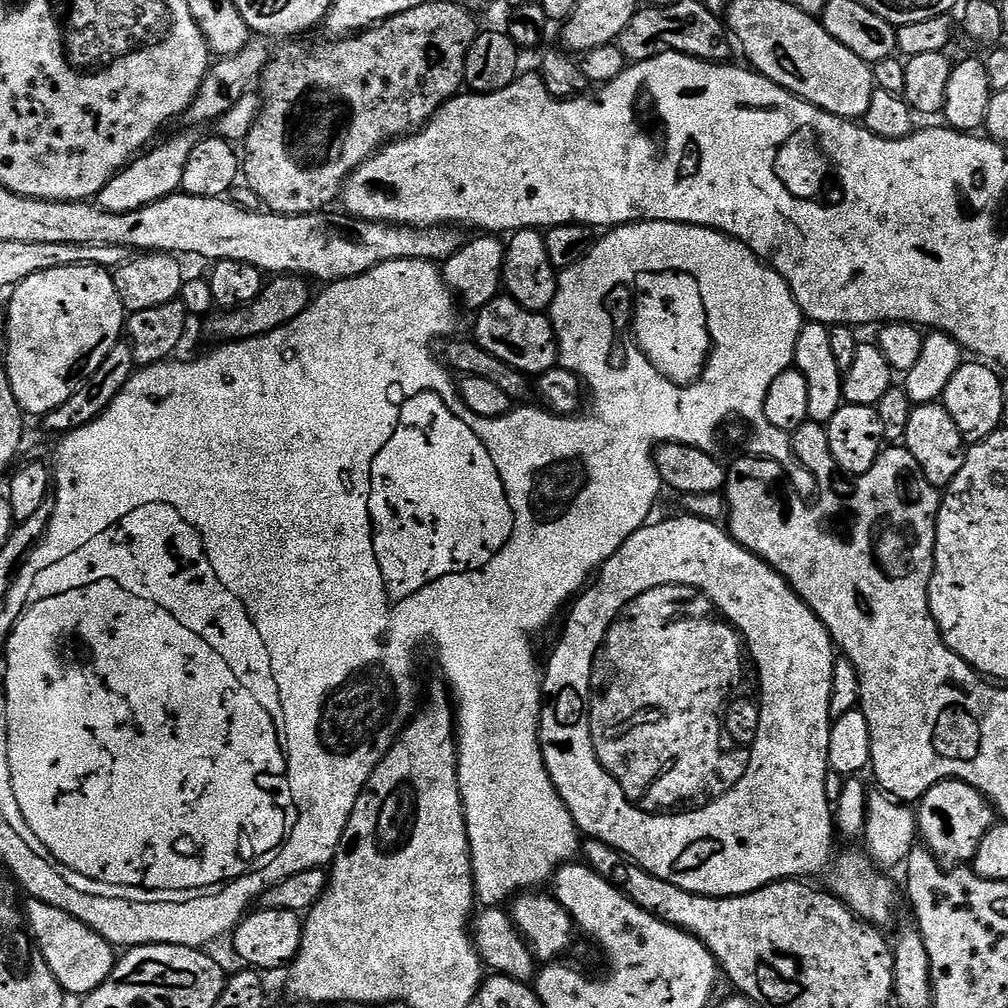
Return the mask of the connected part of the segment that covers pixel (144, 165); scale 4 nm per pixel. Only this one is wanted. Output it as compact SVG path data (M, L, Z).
M190 131L194 132L180 132L177 136L166 141L165 144L157 143L155 146L149 147L143 154L125 164L116 176L110 178L110 182L106 182L106 186L94 197L95 203L110 214L130 214L130 210L142 210L162 198L176 195L182 188L182 174L186 170L186 162L190 162L190 154L194 150L194 146L202 139L201 133L196 133L199 131Z

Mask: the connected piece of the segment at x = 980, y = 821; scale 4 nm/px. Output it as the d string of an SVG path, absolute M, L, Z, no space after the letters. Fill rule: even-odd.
M942 780L931 787L919 801L917 810L917 831L930 852L937 859L958 860L962 865L971 863L976 856L978 846L985 837L988 829L996 822L996 812L989 801L980 791L974 790L968 783L961 780Z

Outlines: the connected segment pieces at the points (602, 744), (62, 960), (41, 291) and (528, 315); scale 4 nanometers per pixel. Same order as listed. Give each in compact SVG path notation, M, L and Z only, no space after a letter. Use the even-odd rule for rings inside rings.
M679 515L673 520L660 520L657 524L649 522L630 534L630 538L622 542L620 549L598 569L595 579L575 597L568 625L565 626L548 664L546 660L546 667L542 672L540 749L544 755L548 777L558 790L562 802L570 810L577 829L585 837L610 845L613 853L620 855L621 852L624 855L621 857L642 866L642 870L662 878L662 882L674 882L674 886L687 892L703 896L745 896L759 888L765 888L767 884L774 884L777 880L812 878L808 876L826 871L832 860L832 847L838 841L838 836L834 831L834 808L826 798L826 776L830 771L828 751L833 722L830 700L838 649L832 642L832 635L816 617L814 610L762 557L743 548L731 532L721 527L717 521L703 520L701 516ZM712 604L722 615L732 619L733 626L744 635L744 640L748 643L748 652L756 663L757 674L760 675L760 712L756 709L756 684L748 677L748 664L744 661L744 644L730 625L723 624L712 613ZM591 700L592 724L588 721L588 703ZM715 780L720 780L724 788L733 788L725 796L710 801L705 808L680 812L677 816L651 816L648 813L668 812L671 808L694 799L699 792L706 791Z
M29 899L27 903L22 908L26 927L60 987L67 995L81 998L98 990L102 982L112 976L112 967L118 959L117 949L93 928L86 926L86 922L74 918L66 910L58 910L58 906L50 906L50 902L41 900Z
M89 264L62 266L58 270L42 270L42 274L30 274L30 278L26 278L11 289L10 296L12 296L12 301L8 304L8 365L6 365L6 371L10 378L10 386L14 390L14 398L18 398L18 406L22 406L22 410L29 417L42 418L50 410L62 406L66 398L74 395L84 385L86 378L90 378L90 374L94 374L94 370L102 366L102 358L106 358L106 354L110 354L110 350L114 350L114 346L121 343L126 332L126 313L118 298L113 273L109 269L95 268Z
M501 294L491 300L476 316L474 339L494 358L506 362L532 378L539 378L546 370L557 367L560 346L556 343L556 329L545 313L526 310L511 296Z

